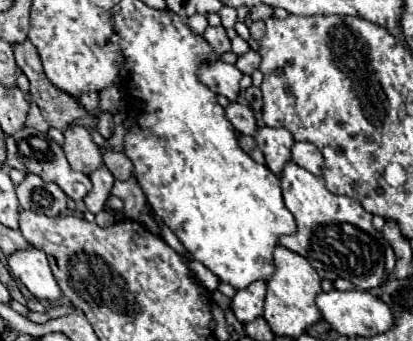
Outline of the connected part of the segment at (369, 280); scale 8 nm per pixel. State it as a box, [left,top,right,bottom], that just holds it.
[279,161,385,291]

